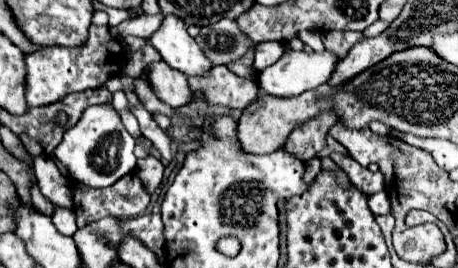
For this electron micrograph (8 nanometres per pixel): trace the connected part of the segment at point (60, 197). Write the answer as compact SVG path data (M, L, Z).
M47 156L33 158L33 170L39 182L41 194L53 204L61 208L73 208L73 188L59 170L55 170L55 164Z

